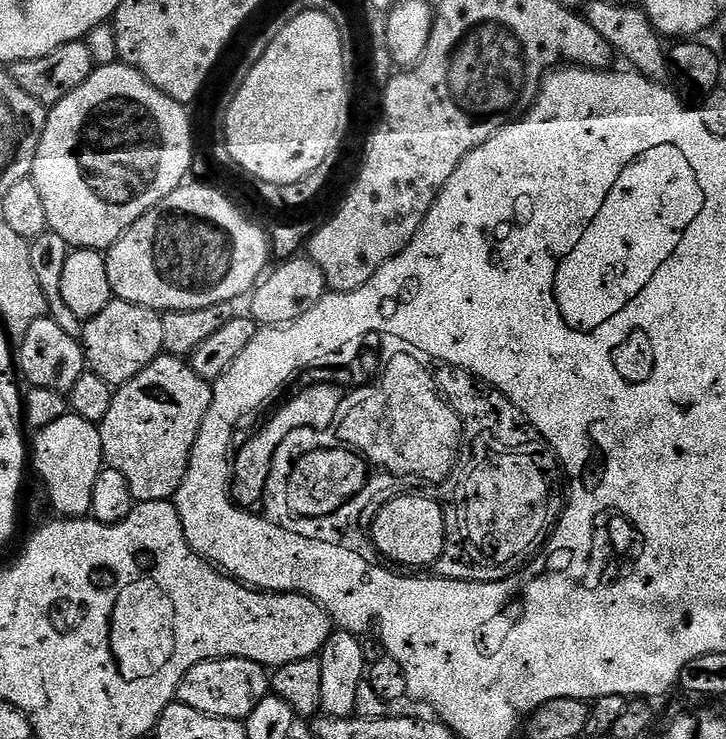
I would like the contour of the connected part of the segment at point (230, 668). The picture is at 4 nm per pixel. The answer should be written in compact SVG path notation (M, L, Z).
M227 656L221 660L207 660L194 665L182 678L178 700L194 710L202 710L202 714L244 722L254 706L258 706L258 702L262 702L262 698L269 695L269 692L270 676L262 665L246 658Z

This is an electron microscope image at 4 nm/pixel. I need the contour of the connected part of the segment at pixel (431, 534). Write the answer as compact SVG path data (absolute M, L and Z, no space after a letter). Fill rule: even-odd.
M399 494L381 505L373 517L370 537L377 550L396 565L428 566L443 552L446 536L444 509L431 497L415 494Z

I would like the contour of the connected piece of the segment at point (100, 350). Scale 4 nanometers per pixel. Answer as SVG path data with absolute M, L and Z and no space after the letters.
M114 298L102 314L85 323L82 343L90 371L113 386L125 384L162 355L162 315L152 308Z

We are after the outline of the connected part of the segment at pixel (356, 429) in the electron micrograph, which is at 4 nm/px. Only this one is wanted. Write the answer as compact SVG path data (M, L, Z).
M396 354L383 365L375 390L368 387L359 389L360 400L350 402L346 414L340 417L338 440L348 444L349 449L359 452L369 464L379 461L380 467L390 468L396 478L426 476L431 480L439 480L456 459L453 455L457 440L456 418L437 400L432 384L429 384L428 376L424 374L425 365L416 361L415 355L412 356Z

